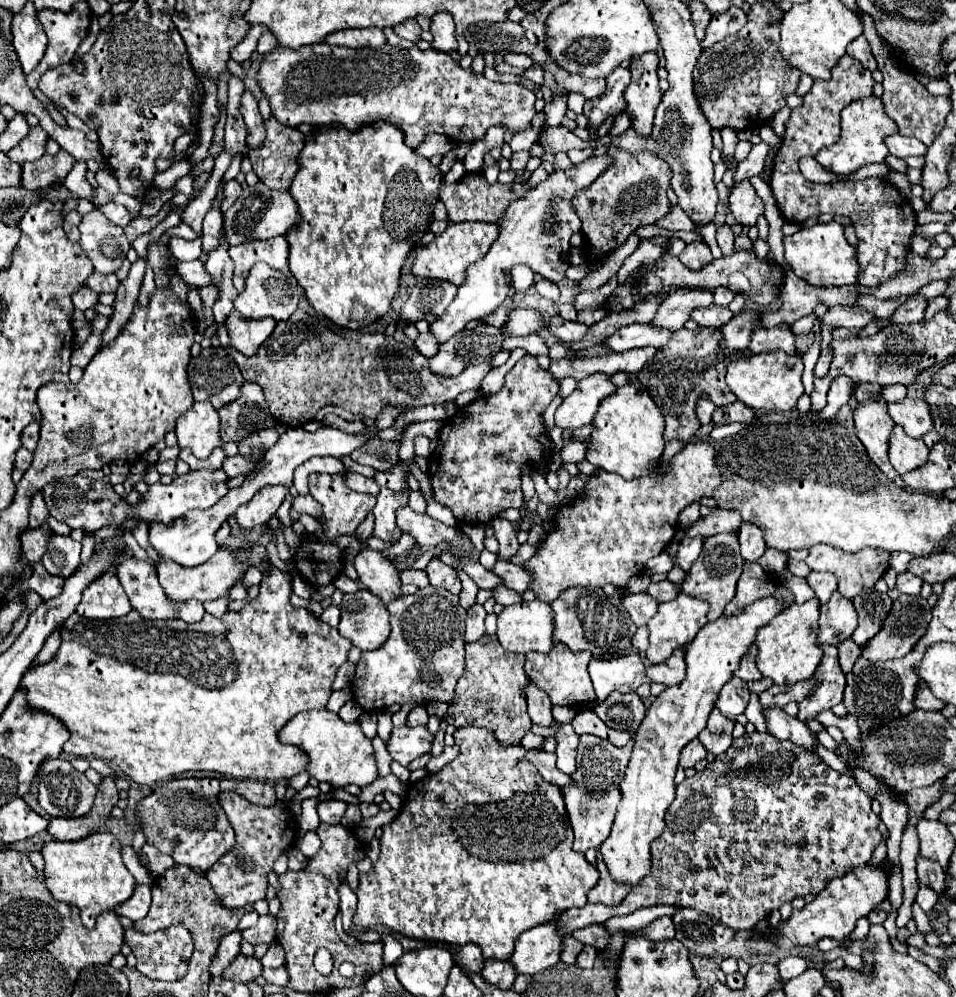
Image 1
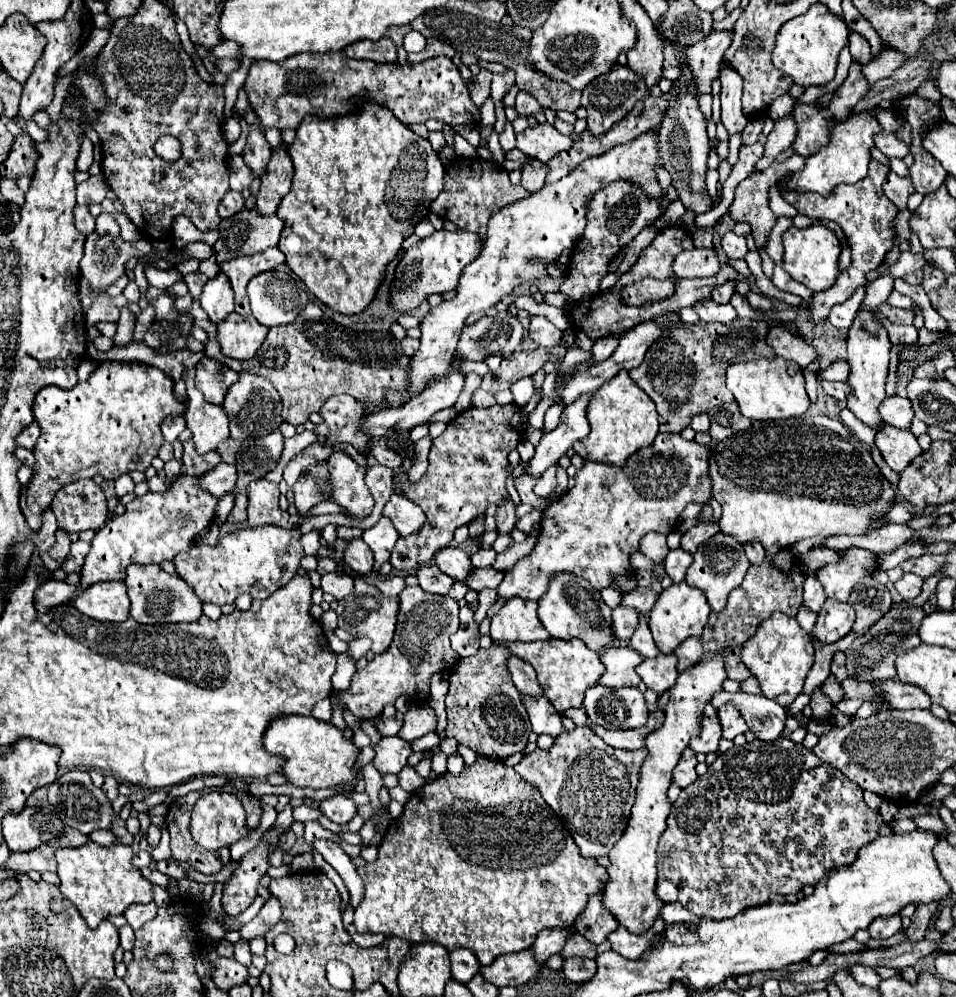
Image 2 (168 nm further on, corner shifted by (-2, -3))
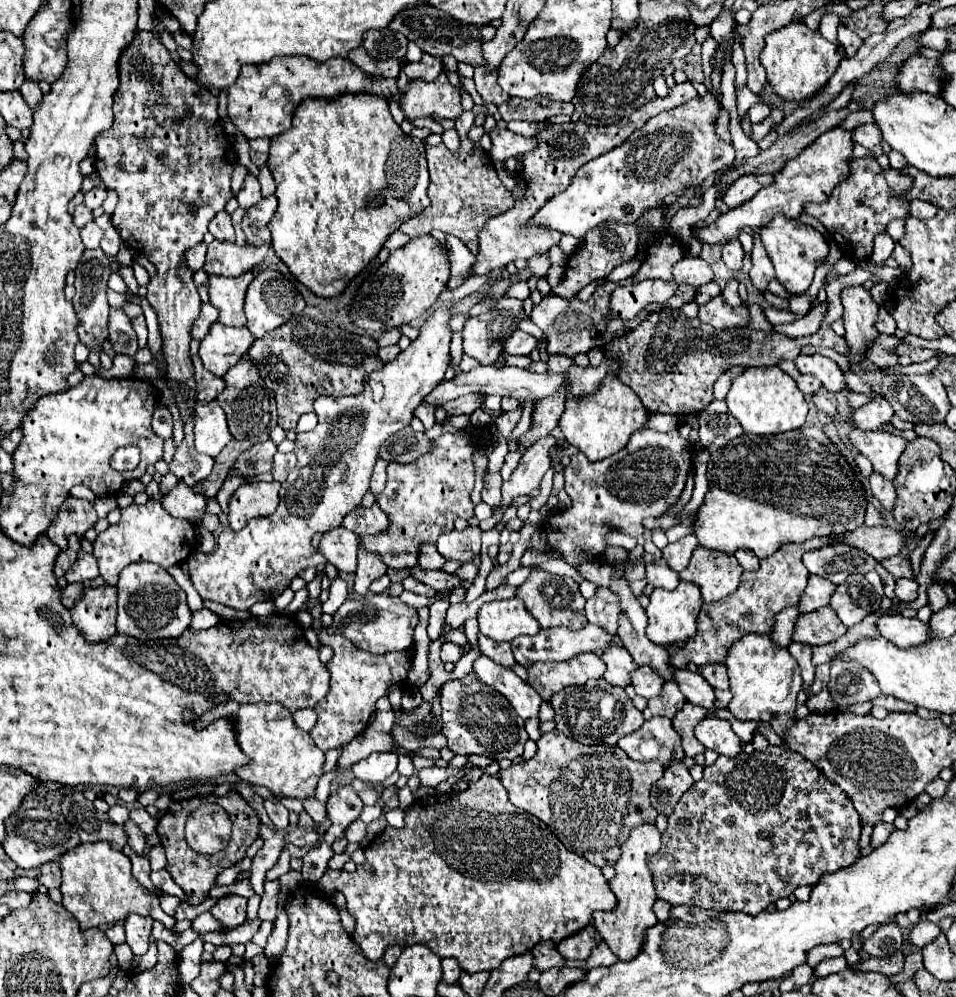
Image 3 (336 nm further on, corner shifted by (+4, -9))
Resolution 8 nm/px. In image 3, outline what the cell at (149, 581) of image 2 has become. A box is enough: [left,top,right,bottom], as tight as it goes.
[116,562,192,640]

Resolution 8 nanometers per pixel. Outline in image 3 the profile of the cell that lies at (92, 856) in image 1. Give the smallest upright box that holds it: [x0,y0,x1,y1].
[60,842,174,930]

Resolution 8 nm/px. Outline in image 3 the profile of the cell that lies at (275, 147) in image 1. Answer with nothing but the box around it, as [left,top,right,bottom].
[242,196,276,246]

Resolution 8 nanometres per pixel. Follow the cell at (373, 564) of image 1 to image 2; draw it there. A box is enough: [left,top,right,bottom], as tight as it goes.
[344,538,374,576]

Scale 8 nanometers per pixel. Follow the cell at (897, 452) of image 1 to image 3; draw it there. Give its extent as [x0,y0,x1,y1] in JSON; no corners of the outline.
[848,430,906,480]

